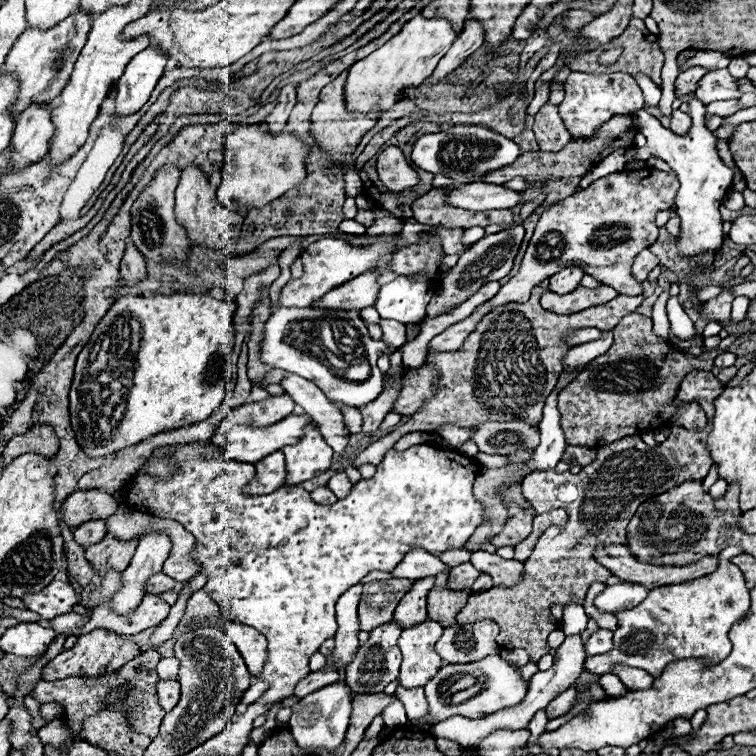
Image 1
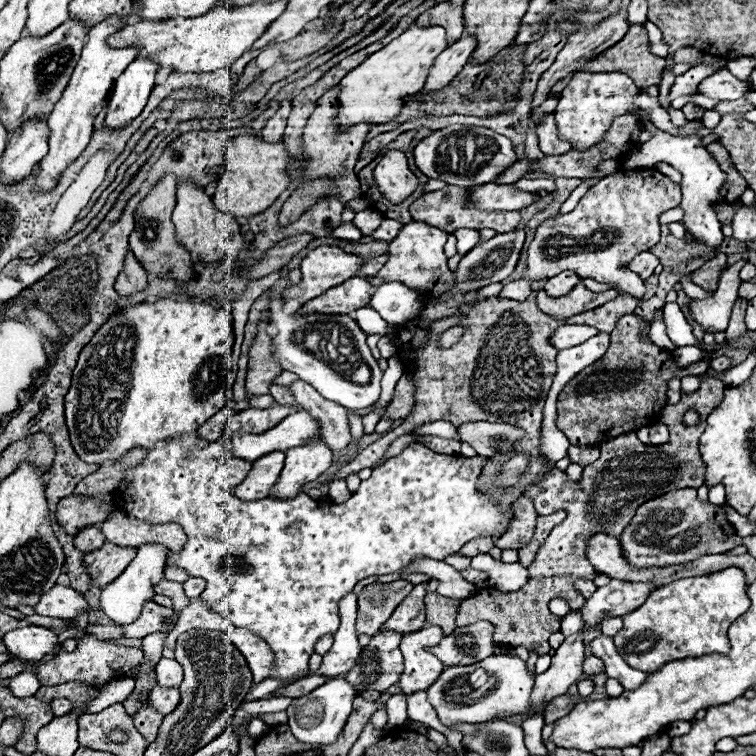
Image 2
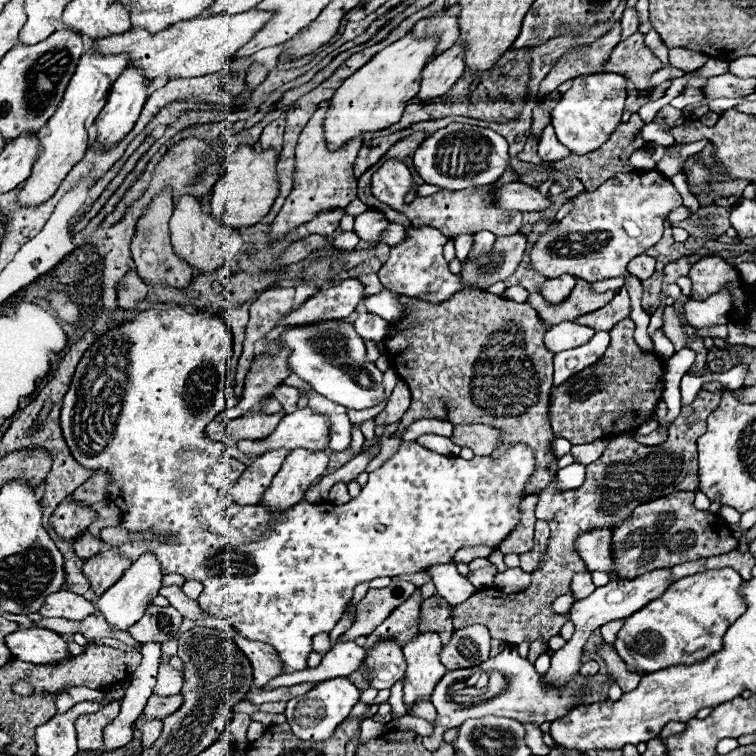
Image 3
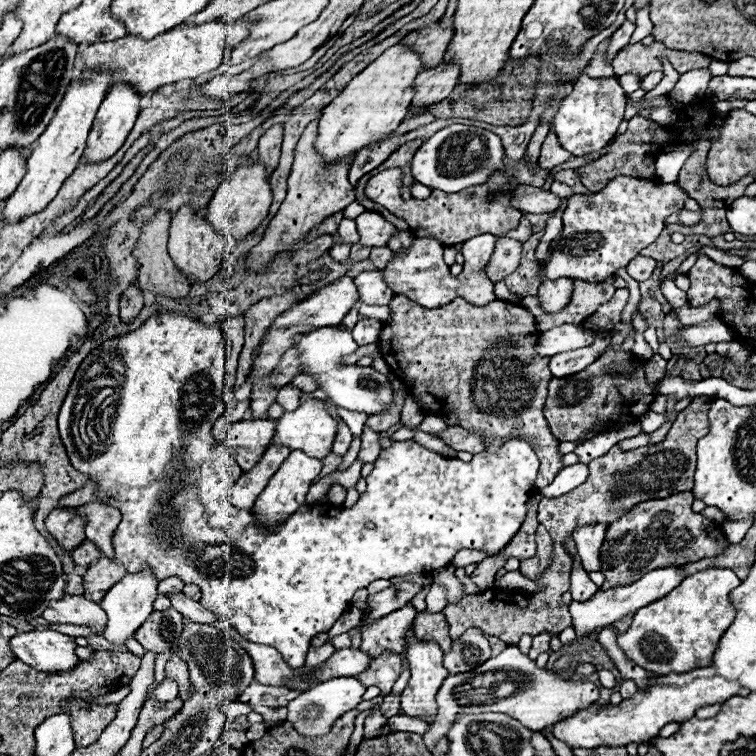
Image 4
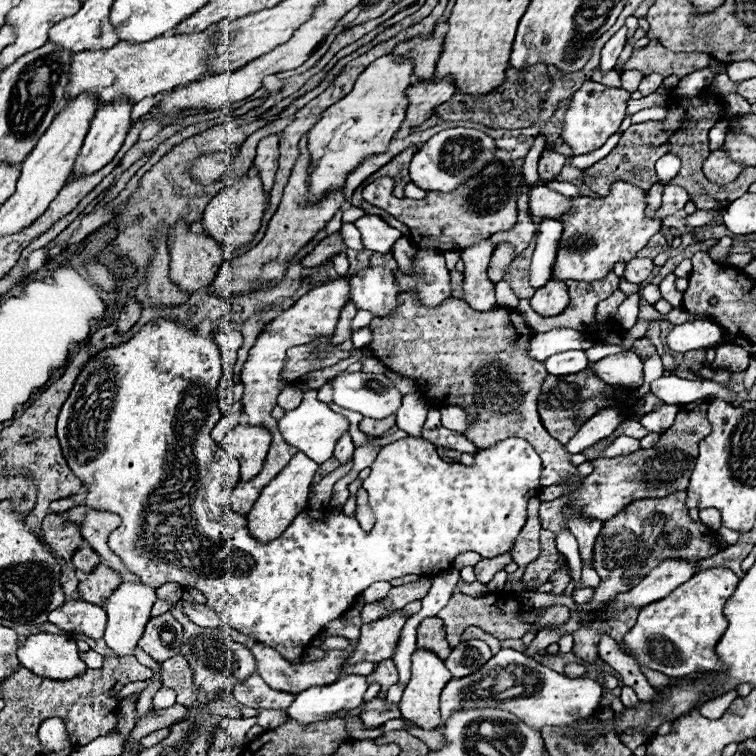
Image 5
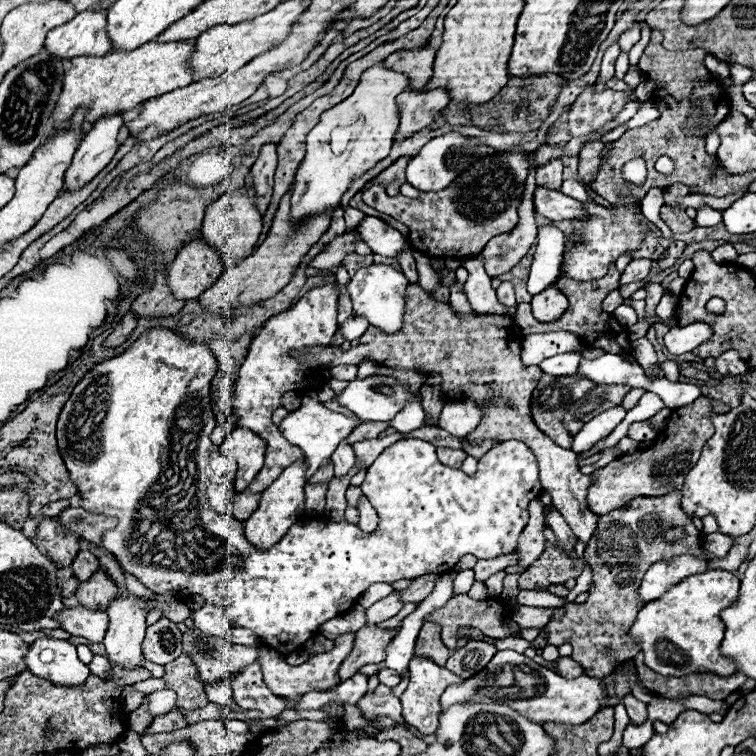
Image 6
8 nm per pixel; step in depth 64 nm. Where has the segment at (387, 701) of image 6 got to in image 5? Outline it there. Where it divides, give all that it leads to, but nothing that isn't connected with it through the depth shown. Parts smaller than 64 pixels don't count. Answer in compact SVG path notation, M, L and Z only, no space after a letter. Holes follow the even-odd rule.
M376 696L372 700L366 700L362 706L360 718L368 728L378 728L386 720L403 718L398 704L388 704L386 696ZM411 727L409 730L410 734L415 737L418 737L422 740L430 750L437 750L444 746L445 738L437 730L422 730L421 728Z

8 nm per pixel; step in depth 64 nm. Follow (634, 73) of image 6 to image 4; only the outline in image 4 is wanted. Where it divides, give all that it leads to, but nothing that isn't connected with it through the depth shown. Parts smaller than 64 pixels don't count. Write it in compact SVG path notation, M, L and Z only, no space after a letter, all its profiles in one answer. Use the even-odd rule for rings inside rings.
M628 73L619 77L619 82L627 95L630 95L640 87L640 78L633 73Z

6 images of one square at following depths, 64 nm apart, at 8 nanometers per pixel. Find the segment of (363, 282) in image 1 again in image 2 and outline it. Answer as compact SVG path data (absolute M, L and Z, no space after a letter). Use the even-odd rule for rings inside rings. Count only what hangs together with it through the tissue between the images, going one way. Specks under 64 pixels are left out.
M354 276L342 282L338 288L330 288L322 296L308 300L296 314L350 314L366 306L366 300L370 300L374 290L376 288L366 278Z

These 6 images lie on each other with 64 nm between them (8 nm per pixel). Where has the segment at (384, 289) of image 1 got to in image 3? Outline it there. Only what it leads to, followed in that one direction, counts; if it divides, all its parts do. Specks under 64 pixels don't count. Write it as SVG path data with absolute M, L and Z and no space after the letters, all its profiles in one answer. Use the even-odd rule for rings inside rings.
M382 290L378 296L370 296L368 300L364 300L364 308L370 314L376 314L388 322L394 322L402 318L402 306L398 304L398 298L400 294Z

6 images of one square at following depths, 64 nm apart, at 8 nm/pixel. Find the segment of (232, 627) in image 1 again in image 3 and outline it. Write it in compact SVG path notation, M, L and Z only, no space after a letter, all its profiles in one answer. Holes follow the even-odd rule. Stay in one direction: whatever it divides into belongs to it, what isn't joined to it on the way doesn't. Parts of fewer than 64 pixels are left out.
M240 634L234 638L234 642L238 644L238 648L252 662L252 668L254 668L254 686L266 686L272 678L276 678L276 676L280 676L284 672L282 660L280 660L278 652L270 644L246 640Z

